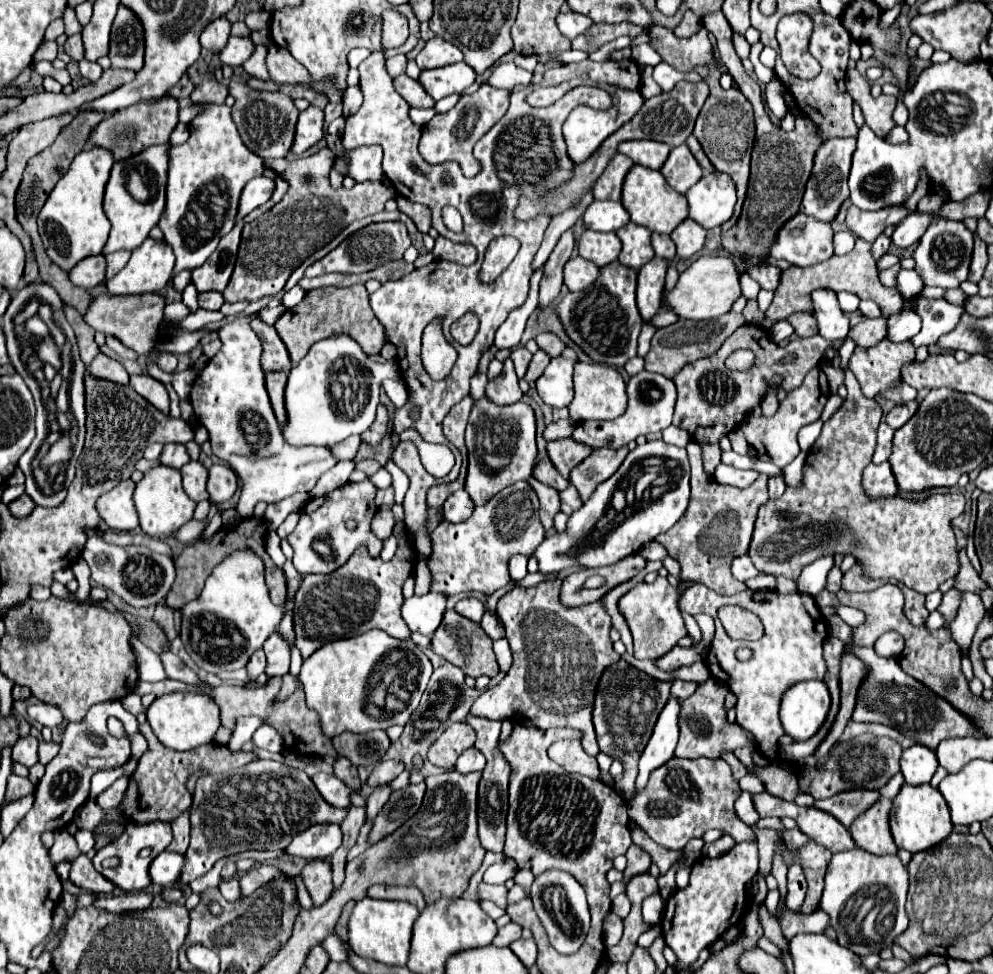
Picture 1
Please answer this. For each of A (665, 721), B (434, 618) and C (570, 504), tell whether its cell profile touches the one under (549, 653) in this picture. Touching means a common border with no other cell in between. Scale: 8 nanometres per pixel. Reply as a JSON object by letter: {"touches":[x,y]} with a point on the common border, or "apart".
{"A":"apart","B":"apart","C":"apart"}

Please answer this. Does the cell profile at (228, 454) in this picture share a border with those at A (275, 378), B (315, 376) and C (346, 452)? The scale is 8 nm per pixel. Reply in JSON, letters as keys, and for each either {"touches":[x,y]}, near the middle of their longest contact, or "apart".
{"A":{"touches":[270,402]},"B":{"touches":[300,444]},"C":{"touches":[332,454]}}

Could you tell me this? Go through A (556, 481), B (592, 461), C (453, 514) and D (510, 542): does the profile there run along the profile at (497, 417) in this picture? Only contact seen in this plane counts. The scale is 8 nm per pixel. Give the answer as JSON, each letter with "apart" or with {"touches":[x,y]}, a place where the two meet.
{"A":{"touches":[533,467]},"B":"apart","C":{"touches":[470,496]},"D":{"touches":[500,491]}}

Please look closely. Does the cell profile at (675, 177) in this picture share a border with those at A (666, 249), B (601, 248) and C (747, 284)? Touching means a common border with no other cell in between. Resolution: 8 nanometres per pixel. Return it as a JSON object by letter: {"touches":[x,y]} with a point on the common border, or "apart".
{"A":"apart","B":"apart","C":"apart"}

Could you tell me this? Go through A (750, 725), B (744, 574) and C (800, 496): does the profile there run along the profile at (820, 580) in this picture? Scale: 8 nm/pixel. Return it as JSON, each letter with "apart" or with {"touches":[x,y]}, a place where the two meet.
{"A":{"touches":[805,593]},"B":"apart","C":{"touches":[812,562]}}

